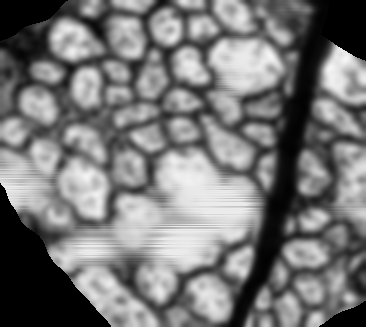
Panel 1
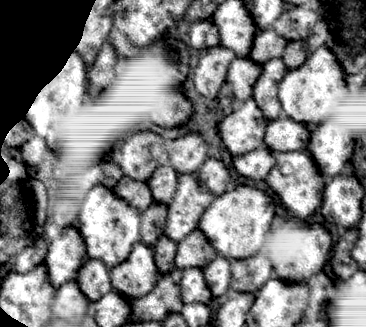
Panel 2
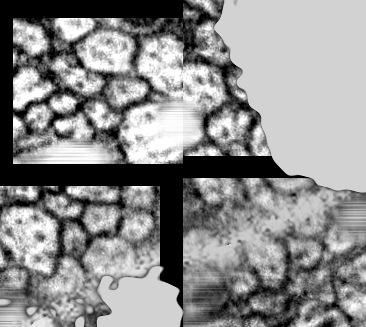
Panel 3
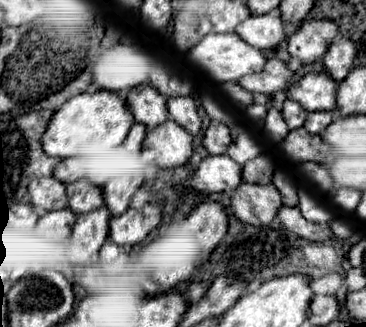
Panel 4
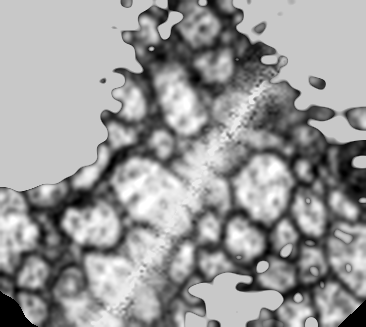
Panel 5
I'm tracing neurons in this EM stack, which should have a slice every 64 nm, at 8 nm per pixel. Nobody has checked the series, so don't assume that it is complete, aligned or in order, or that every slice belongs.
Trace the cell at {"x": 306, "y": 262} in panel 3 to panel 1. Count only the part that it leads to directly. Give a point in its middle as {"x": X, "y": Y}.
{"x": 311, "y": 291}

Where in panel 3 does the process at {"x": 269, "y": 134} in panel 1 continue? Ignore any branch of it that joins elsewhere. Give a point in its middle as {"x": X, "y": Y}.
{"x": 103, "y": 219}

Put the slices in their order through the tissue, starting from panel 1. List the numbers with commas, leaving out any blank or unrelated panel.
1, 5, 4, 2, 3

